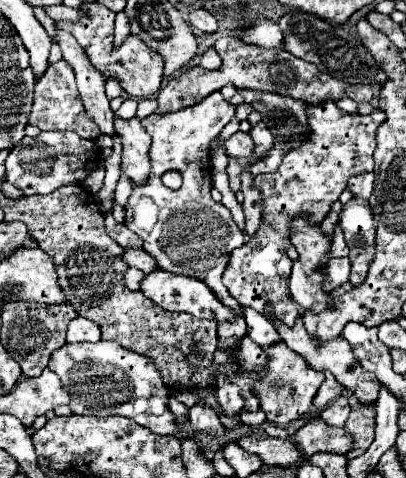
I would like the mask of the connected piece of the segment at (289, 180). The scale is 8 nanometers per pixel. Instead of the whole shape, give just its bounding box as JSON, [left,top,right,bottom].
[223,102,385,327]

